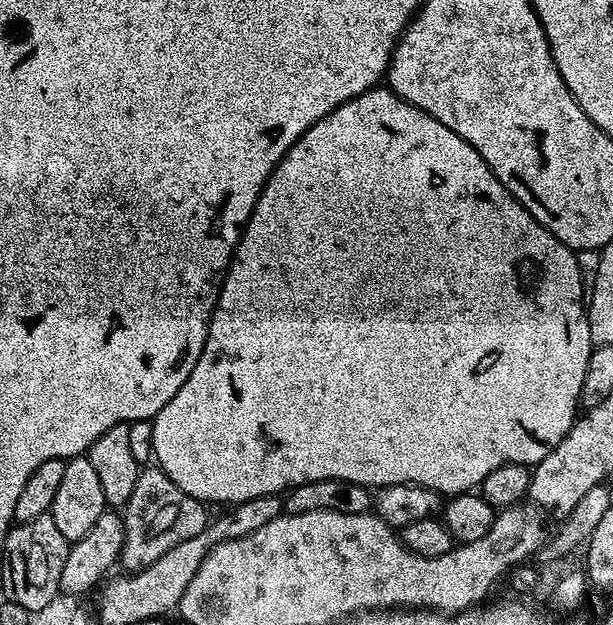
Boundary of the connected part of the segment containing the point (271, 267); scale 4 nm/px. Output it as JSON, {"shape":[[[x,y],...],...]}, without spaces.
{"shape":[[[377,88],[362,92],[362,96],[351,98],[349,102],[334,108],[334,112],[322,116],[322,120],[313,124],[289,148],[288,155],[276,165],[274,172],[268,177],[268,183],[265,184],[264,191],[260,193],[260,199],[256,201],[250,220],[244,225],[240,243],[232,251],[232,263],[228,266],[228,273],[224,275],[224,283],[220,285],[220,295],[208,325],[208,335],[206,344],[202,348],[202,356],[198,356],[198,364],[194,364],[186,384],[182,384],[182,388],[178,388],[178,392],[174,392],[172,399],[157,412],[155,418],[151,419],[152,453],[155,465],[164,470],[166,476],[170,476],[170,480],[174,480],[178,488],[182,488],[182,492],[194,496],[205,504],[211,504],[211,502],[239,504],[267,494],[283,495],[314,480],[346,480],[369,488],[414,484],[430,488],[441,496],[451,496],[475,491],[480,483],[486,480],[486,476],[490,476],[494,468],[502,468],[502,464],[535,467],[537,462],[550,456],[550,452],[554,452],[558,444],[562,444],[562,440],[576,421],[582,380],[586,380],[586,364],[590,364],[590,356],[594,349],[586,309],[586,282],[584,284],[584,274],[580,271],[580,262],[575,257],[579,258],[567,244],[554,237],[546,227],[540,226],[538,220],[534,220],[534,216],[530,216],[526,207],[498,181],[494,172],[490,172],[486,160],[482,160],[482,156],[478,156],[476,149],[466,144],[466,140],[462,140],[458,132],[450,132],[446,124],[434,120],[434,116],[430,116],[422,108],[402,100],[397,94],[392,93],[391,89]]]}

